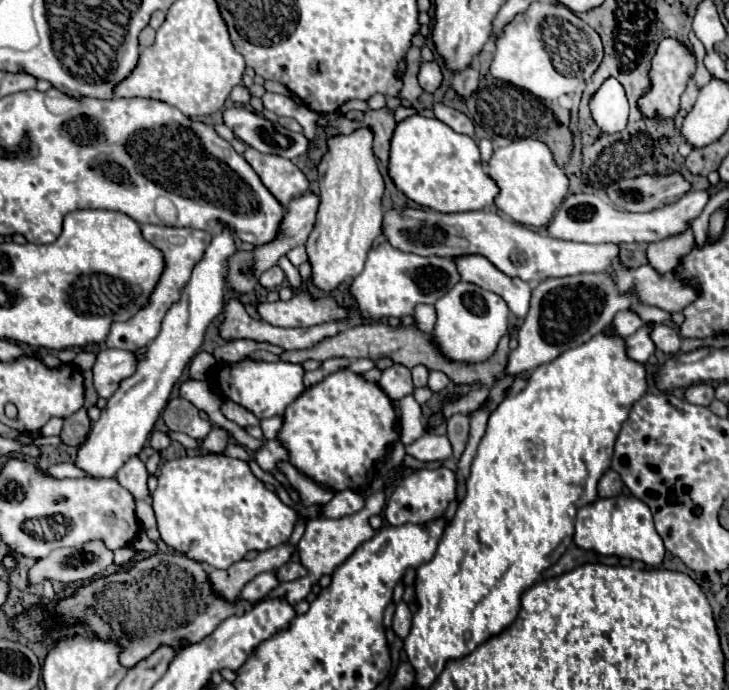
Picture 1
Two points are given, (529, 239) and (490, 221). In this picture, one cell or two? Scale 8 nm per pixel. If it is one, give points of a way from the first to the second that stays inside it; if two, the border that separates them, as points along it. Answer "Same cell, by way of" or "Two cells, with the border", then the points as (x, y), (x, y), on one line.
Same cell, by way of (509, 229)

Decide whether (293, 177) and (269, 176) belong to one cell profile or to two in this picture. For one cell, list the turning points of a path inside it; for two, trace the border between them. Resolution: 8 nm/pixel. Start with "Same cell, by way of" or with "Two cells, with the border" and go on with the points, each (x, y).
Same cell, by way of (281, 178)

